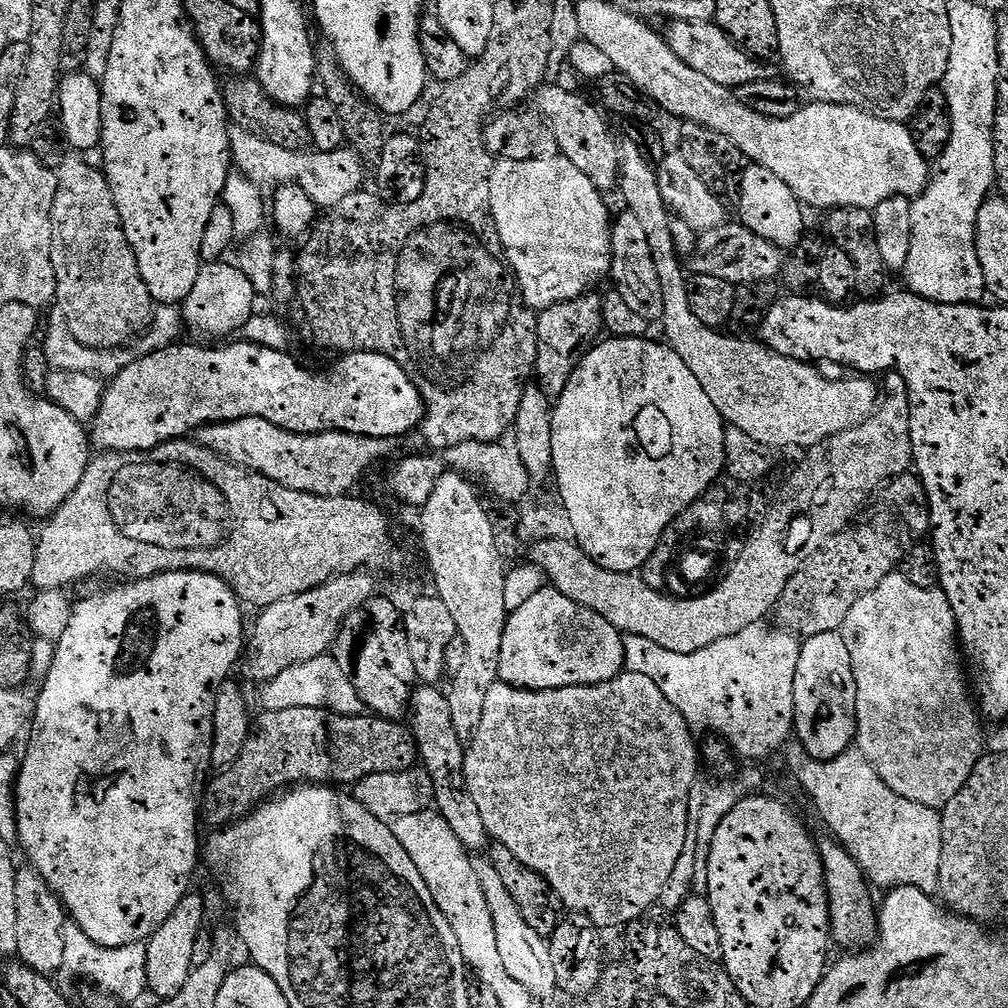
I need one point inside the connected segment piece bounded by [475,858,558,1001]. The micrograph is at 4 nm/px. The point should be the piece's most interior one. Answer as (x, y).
(525, 954)

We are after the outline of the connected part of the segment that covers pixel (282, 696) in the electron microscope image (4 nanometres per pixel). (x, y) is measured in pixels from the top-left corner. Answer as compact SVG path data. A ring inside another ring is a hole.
M330 654L318 656L310 661L292 665L272 680L263 683L262 704L265 711L287 710L289 708L324 709L343 716L356 716L363 713L364 707L354 686L341 672L335 657Z

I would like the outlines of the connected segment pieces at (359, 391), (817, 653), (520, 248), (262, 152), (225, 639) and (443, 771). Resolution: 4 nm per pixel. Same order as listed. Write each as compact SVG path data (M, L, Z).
M177 342L171 347L158 349L148 356L134 361L132 365L126 366L121 373L107 381L100 397L100 404L96 408L96 416L90 421L90 444L93 449L101 453L106 452L149 452L151 448L162 446L162 442L167 440L178 440L192 434L201 424L225 423L228 420L240 419L243 416L253 416L254 418L264 418L272 422L274 426L281 427L282 430L298 433L320 433L325 429L336 429L340 432L349 432L354 435L364 435L370 438L404 438L407 432L414 432L419 429L420 421L424 418L426 411L424 400L420 396L420 391L414 386L414 382L404 373L402 366L394 362L386 354L377 352L350 352L339 357L340 360L332 368L332 373L324 377L320 372L311 372L308 368L299 368L296 365L294 357L290 356L287 351L279 352L278 350L266 349L260 345L237 342L229 348L203 348L200 344L184 344Z
M839 632L814 634L801 643L798 670L794 670L794 706L794 736L806 750L806 754L810 754L810 758L833 760L853 747L856 739L856 683L850 662L850 650L846 650L846 642Z
M559 154L552 157L546 157L544 160L532 161L510 161L497 159L492 165L492 177L488 180L490 186L490 206L492 207L492 221L496 224L496 235L500 241L500 247L503 255L506 257L506 263L516 278L516 283L520 286L520 295L524 297L524 303L533 310L543 310L552 304L561 304L567 300L573 300L579 296L585 295L589 291L588 288L595 282L599 276L607 277L612 267L612 224L610 216L608 220L608 208L604 205L601 189L594 186L594 182L590 182L590 178L586 178L586 174L582 174L582 170L578 170L578 166L574 166L574 162L570 162L566 157Z
M233 127L228 134L228 150L235 171L256 185L301 188L309 196L310 202L314 202L320 210L333 208L350 194L361 191L363 187L364 162L351 148L330 152L282 150L282 146L262 142L262 138L254 138L254 134L246 134L246 130Z
M157 572L145 575L143 578L133 579L131 582L120 582L117 588L108 588L105 592L96 592L93 596L88 596L85 600L76 600L72 606L72 617L70 626L66 626L66 634L62 634L60 640L55 641L55 652L53 654L53 665L42 677L44 689L35 697L35 711L32 713L30 721L30 731L28 736L28 753L23 753L20 762L20 773L16 775L16 823L14 832L20 835L20 844L24 847L24 852L28 855L27 863L40 873L40 877L50 886L50 890L60 899L64 906L64 911L70 917L71 923L75 927L81 928L86 934L86 938L94 938L98 946L126 946L137 942L147 941L148 937L156 932L174 914L178 902L182 902L184 896L189 895L190 888L188 883L192 880L192 875L196 872L196 859L202 856L202 840L196 837L196 822L198 823L198 788L196 790L196 775L200 772L200 763L209 759L209 748L212 746L212 714L215 712L216 690L224 680L233 675L232 667L241 659L246 647L246 626L244 628L244 616L242 605L236 599L227 580L211 576L205 572Z
M420 686L413 691L410 701L410 720L412 716L410 731L416 740L419 763L433 780L436 791L435 811L439 812L442 818L446 818L446 826L454 830L458 842L462 842L462 846L467 848L469 853L480 854L489 847L490 837L482 822L482 814L478 814L478 806L474 806L474 798L470 798L470 794L464 787L466 748L462 738L454 730L448 697L439 690L440 688L436 686Z

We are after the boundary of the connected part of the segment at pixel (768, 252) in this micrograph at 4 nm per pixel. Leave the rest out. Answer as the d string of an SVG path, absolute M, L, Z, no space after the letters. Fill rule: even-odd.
M725 222L716 229L703 233L699 237L698 252L699 255L691 261L691 271L695 275L722 278L737 286L775 281L776 275L779 272L781 275L786 264L786 256L781 248L766 242L766 238L758 238L739 222ZM701 254L704 256L700 256Z

